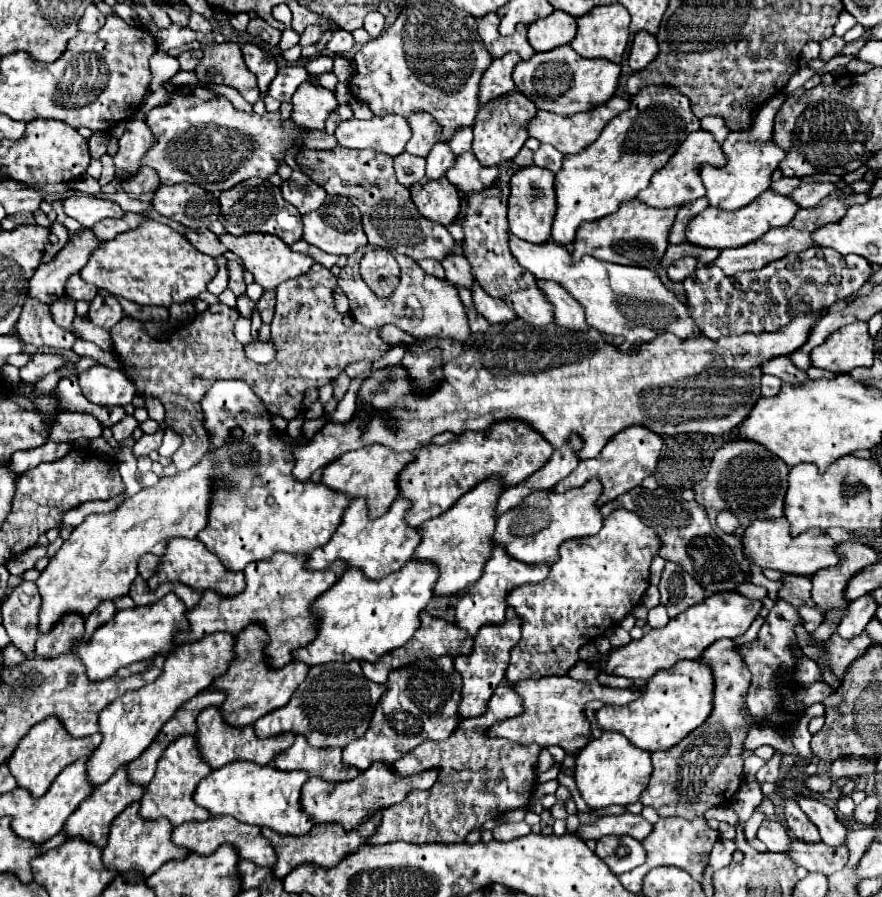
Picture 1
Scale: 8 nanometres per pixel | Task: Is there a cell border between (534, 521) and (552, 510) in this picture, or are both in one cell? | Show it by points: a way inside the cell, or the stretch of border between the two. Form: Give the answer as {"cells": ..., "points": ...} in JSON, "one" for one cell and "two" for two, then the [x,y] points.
{"cells":"one","points":[[541,515]]}

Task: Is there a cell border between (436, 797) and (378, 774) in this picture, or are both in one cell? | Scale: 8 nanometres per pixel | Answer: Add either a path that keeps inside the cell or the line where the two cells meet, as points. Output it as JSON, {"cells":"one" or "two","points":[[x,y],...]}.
{"cells":"two","points":[[380,811],[404,801],[411,791],[431,789],[438,780],[437,769],[423,770],[421,773],[412,776],[399,776],[391,770],[391,766]]}

